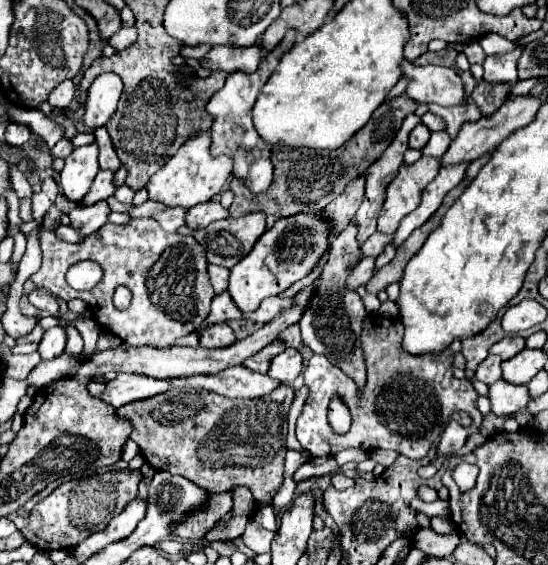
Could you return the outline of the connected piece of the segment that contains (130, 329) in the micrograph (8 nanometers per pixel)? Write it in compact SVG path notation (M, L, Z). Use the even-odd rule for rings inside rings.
M130 218L130 222L124 226L108 222L100 230L96 230L94 234L90 234L88 238L84 238L82 242L77 244L61 241L55 236L53 230L46 228L40 236L40 244L42 244L42 266L36 274L30 276L30 280L38 288L48 290L52 296L58 296L62 300L80 298L80 292L72 290L64 280L64 274L66 274L70 264L80 262L80 260L96 260L102 266L102 270L104 270L102 284L98 284L90 292L82 292L82 300L90 304L90 308L94 310L94 316L102 328L106 328L110 332L113 331L114 335L120 336L130 346L168 348L178 338L194 332L196 326L200 326L200 322L204 322L204 318L208 318L210 300L214 296L214 290L212 290L210 280L208 280L208 270L206 270L208 262L204 258L202 246L192 236L166 234L154 218ZM120 284L124 284L132 290L132 304L128 310L124 311L116 310L112 300L108 300L108 298L112 298L114 288Z

